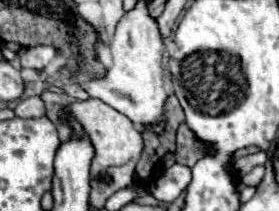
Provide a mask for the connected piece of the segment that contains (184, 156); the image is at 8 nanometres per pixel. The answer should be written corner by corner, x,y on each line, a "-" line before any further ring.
181,124
177,130
177,150
175,150
175,160
185,166
193,166
201,156
205,154
205,146
195,140
191,130

